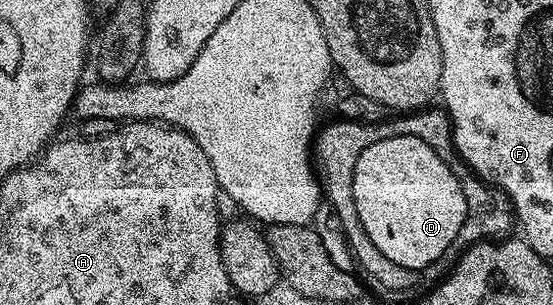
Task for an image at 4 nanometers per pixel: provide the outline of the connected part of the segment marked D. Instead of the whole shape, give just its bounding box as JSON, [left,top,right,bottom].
[352,135,468,271]

